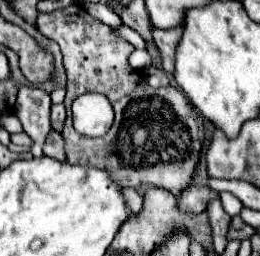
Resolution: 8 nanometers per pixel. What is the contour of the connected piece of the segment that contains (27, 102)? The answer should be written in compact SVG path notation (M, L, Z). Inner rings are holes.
M20 87L16 105L16 117L24 125L24 133L32 137L32 155L42 157L42 145L52 131L50 127L50 95L38 87Z

